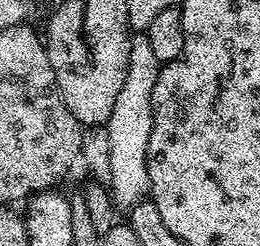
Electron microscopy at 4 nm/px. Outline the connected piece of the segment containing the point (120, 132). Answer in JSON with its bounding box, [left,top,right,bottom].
[106,34,162,210]

